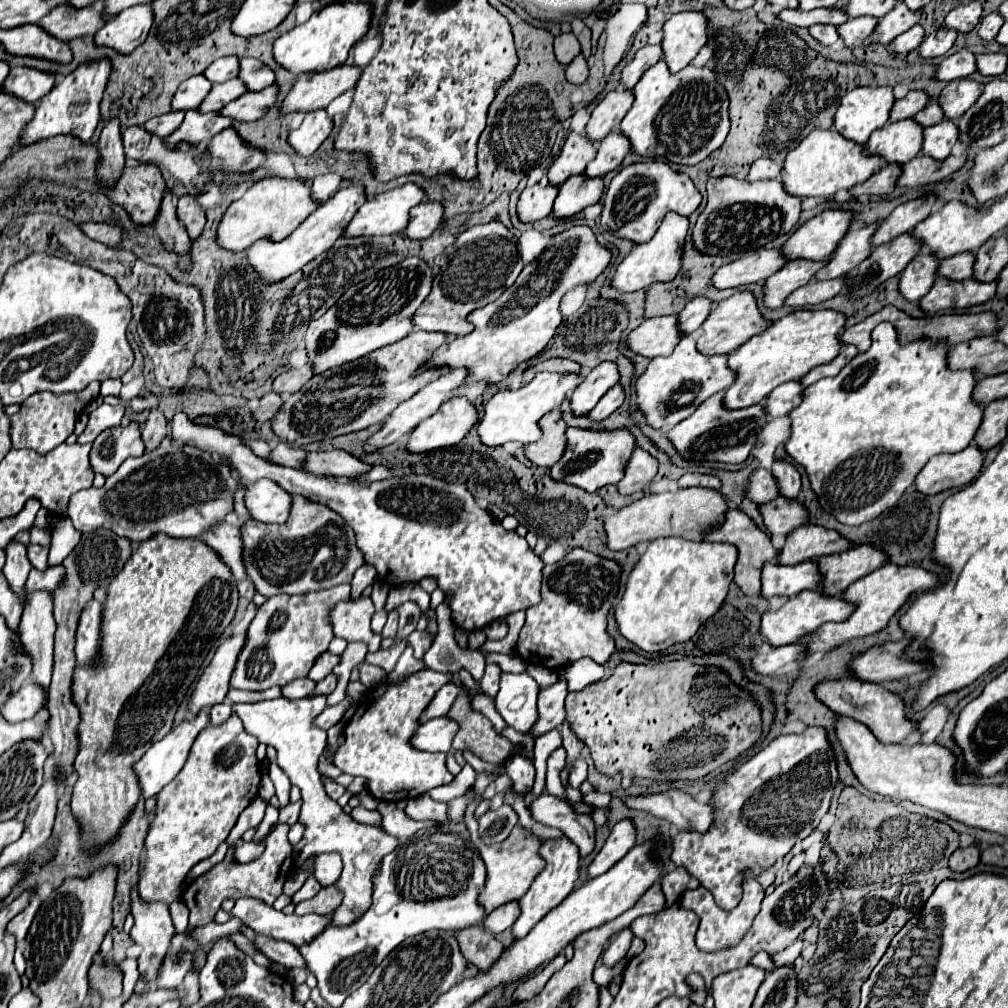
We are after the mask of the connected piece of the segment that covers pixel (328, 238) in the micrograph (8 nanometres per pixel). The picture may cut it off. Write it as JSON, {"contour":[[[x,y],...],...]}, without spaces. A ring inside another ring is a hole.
{"contour":[[[350,184],[348,188],[338,190],[332,198],[328,198],[324,204],[320,204],[290,236],[286,236],[280,242],[270,242],[270,240],[260,240],[254,242],[248,252],[248,264],[254,270],[254,274],[262,280],[262,282],[280,282],[284,278],[288,278],[290,274],[294,274],[296,270],[300,270],[308,260],[314,260],[316,256],[322,254],[322,250],[328,250],[334,240],[340,238],[344,226],[352,220],[352,216],[356,214],[356,210],[360,208],[360,204],[364,204],[366,196],[364,196],[364,188],[360,184]]]}

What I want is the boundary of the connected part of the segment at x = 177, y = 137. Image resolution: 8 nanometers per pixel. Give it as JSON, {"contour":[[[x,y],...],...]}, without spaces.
{"contour":[[[188,110],[182,126],[174,130],[172,136],[166,136],[162,142],[168,150],[174,150],[176,144],[208,144],[220,130],[232,124],[230,118],[224,118],[216,112],[198,114],[196,110]]]}

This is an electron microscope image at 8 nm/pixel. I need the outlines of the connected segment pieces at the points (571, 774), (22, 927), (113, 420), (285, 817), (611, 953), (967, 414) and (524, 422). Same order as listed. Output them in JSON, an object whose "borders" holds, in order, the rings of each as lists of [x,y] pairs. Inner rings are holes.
{"borders":[[[[578,758],[578,760],[568,768],[568,782],[578,788],[584,780],[586,780],[586,762],[584,762],[584,758]]],[[[32,896],[32,898],[30,898],[30,904],[28,904],[20,914],[16,914],[16,916],[8,922],[8,932],[14,934],[18,942],[26,938],[28,928],[30,928],[30,924],[32,924],[32,920],[34,920],[34,916],[36,916],[40,904],[42,904],[42,900],[40,900],[38,896]]],[[[102,404],[100,408],[96,408],[90,418],[88,418],[88,426],[86,430],[78,436],[78,442],[80,444],[86,444],[86,442],[94,442],[96,436],[106,430],[106,428],[112,428],[112,426],[120,426],[120,420],[124,416],[124,406],[118,404],[118,406],[108,406],[108,404]]],[[[300,800],[294,804],[288,804],[286,808],[280,810],[280,822],[292,826],[298,820],[298,814],[300,814]]],[[[630,928],[622,930],[622,932],[608,944],[608,948],[604,950],[604,954],[602,954],[602,964],[608,966],[608,968],[612,968],[612,966],[616,966],[618,962],[622,962],[622,958],[626,958],[626,952],[628,952],[628,948],[630,948],[632,938],[634,938],[634,934],[630,932]]],[[[882,322],[872,332],[872,346],[870,346],[868,352],[854,356],[836,376],[822,378],[820,382],[816,382],[816,384],[812,384],[812,386],[802,390],[800,406],[796,406],[788,414],[790,416],[792,432],[790,432],[790,438],[788,438],[784,448],[786,448],[786,454],[792,458],[794,464],[804,466],[804,470],[808,474],[808,480],[810,480],[810,486],[812,486],[812,492],[818,496],[818,504],[822,506],[822,510],[832,514],[838,522],[848,524],[848,526],[860,526],[864,522],[874,520],[876,516],[880,516],[882,512],[886,512],[888,508],[892,508],[900,500],[904,490],[914,484],[914,478],[916,478],[918,470],[932,456],[960,452],[960,450],[964,450],[972,442],[972,438],[974,438],[974,434],[976,434],[976,430],[980,426],[980,420],[982,420],[982,408],[972,398],[972,390],[976,386],[976,380],[974,380],[972,370],[960,370],[960,372],[948,370],[948,366],[946,366],[946,352],[948,352],[948,344],[946,342],[940,342],[938,346],[932,344],[930,340],[914,340],[914,342],[908,342],[908,344],[900,344],[896,340],[894,326],[888,324],[888,322]]],[[[540,372],[536,378],[522,386],[520,390],[498,390],[486,404],[484,404],[484,416],[478,422],[478,436],[486,446],[502,446],[510,440],[530,444],[540,438],[540,426],[538,420],[558,408],[562,400],[566,398],[566,392],[574,390],[582,382],[580,376],[576,374],[548,374]]]]}

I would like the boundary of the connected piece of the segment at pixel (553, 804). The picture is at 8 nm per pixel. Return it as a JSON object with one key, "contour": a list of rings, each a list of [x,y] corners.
{"contour":[[[542,794],[532,802],[530,814],[534,820],[546,826],[554,826],[562,830],[580,848],[580,856],[588,856],[594,850],[596,828],[592,818],[584,814],[576,814],[566,800],[560,800],[550,794]]]}

